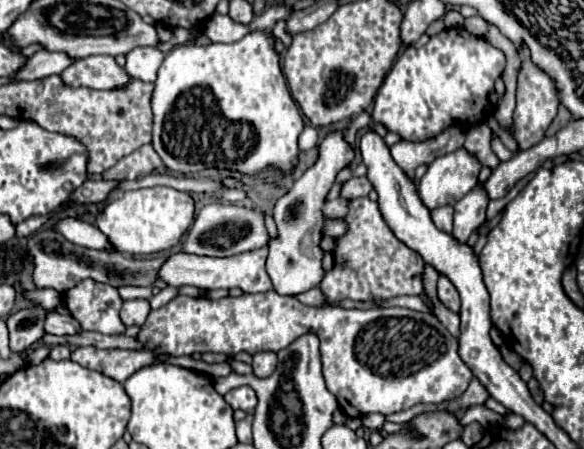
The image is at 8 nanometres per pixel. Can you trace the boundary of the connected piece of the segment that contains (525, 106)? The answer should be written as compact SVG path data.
M517 45L517 53L521 57L521 69L519 69L519 75L517 75L517 107L515 107L515 113L513 113L511 135L515 137L515 141L519 145L519 151L527 151L545 137L545 131L549 129L549 125L553 123L553 119L557 115L561 97L559 97L559 89L555 85L555 79L531 61L529 47L527 45Z

